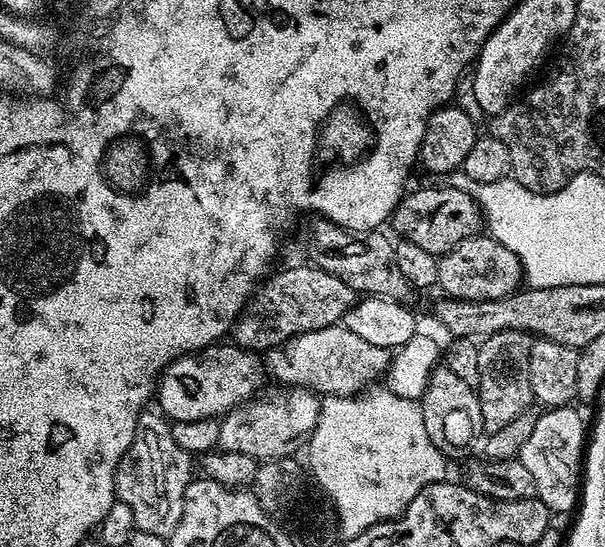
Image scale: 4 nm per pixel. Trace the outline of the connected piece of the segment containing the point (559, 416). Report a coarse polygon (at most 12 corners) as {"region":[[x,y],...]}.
{"region":[[541,412],[519,461],[553,514],[577,508],[586,425]]}

